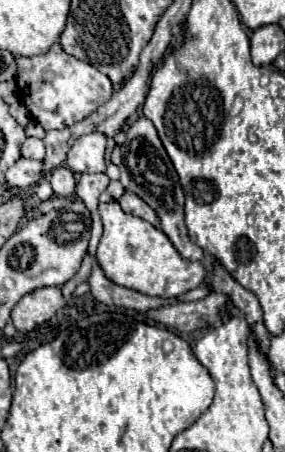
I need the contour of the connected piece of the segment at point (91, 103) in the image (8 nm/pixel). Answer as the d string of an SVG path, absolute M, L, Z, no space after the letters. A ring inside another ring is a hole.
M52 44L46 54L32 58L18 58L18 96L28 108L30 116L44 126L44 130L62 130L96 112L112 96L112 82L94 66L66 54L60 44Z

